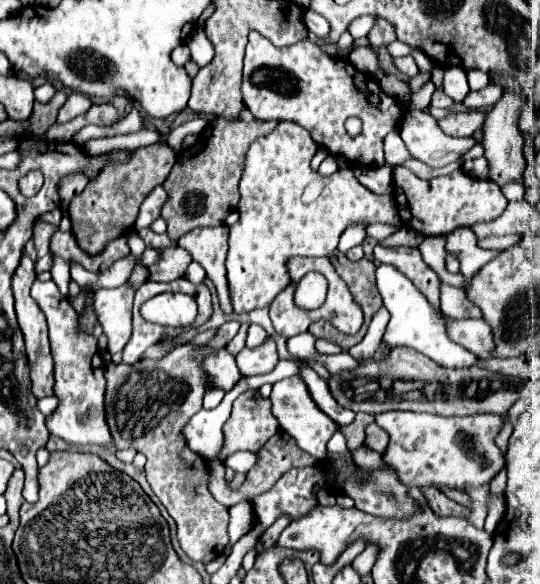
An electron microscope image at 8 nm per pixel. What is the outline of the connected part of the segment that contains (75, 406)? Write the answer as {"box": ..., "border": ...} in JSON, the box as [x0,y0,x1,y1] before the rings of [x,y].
{"box":[31,280,111,444],"border":[[[35,280],[31,286],[31,296],[47,318],[51,356],[55,360],[55,396],[59,398],[59,406],[53,414],[47,416],[47,430],[71,444],[111,444],[111,434],[103,410],[105,362],[97,350],[97,338],[79,330],[77,312],[59,292],[53,280]]]}

